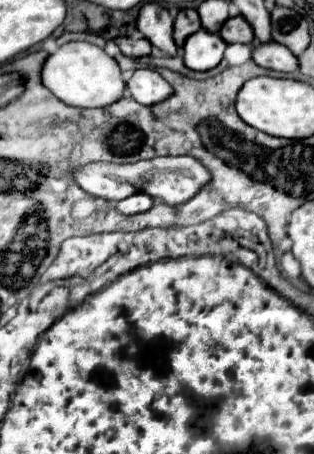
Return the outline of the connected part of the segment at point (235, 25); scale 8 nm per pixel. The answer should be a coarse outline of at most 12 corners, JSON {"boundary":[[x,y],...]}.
{"boundary":[[229,17],[221,29],[225,43],[251,43],[245,17]]}

